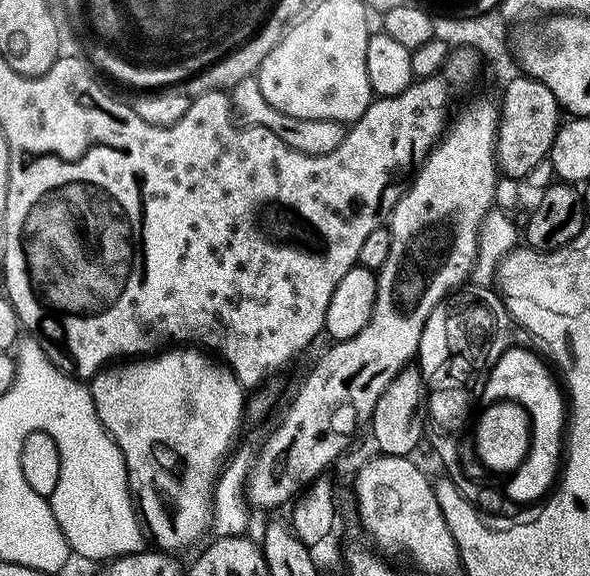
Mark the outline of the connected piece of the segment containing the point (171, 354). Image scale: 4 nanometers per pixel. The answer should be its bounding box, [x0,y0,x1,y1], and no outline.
[90,345,246,553]

